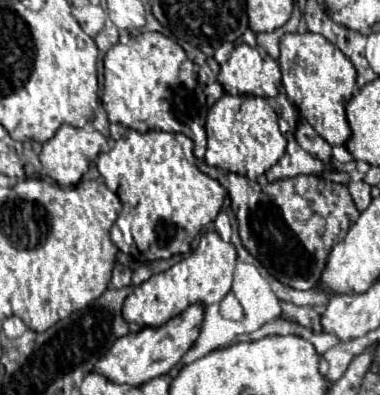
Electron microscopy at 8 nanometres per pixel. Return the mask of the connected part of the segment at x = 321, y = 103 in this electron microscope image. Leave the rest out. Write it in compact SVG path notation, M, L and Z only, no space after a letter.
M308 31L282 35L278 63L282 69L282 85L286 95L296 105L298 113L330 145L344 145L350 137L344 105L350 101L356 85L356 69L350 59L328 39Z

